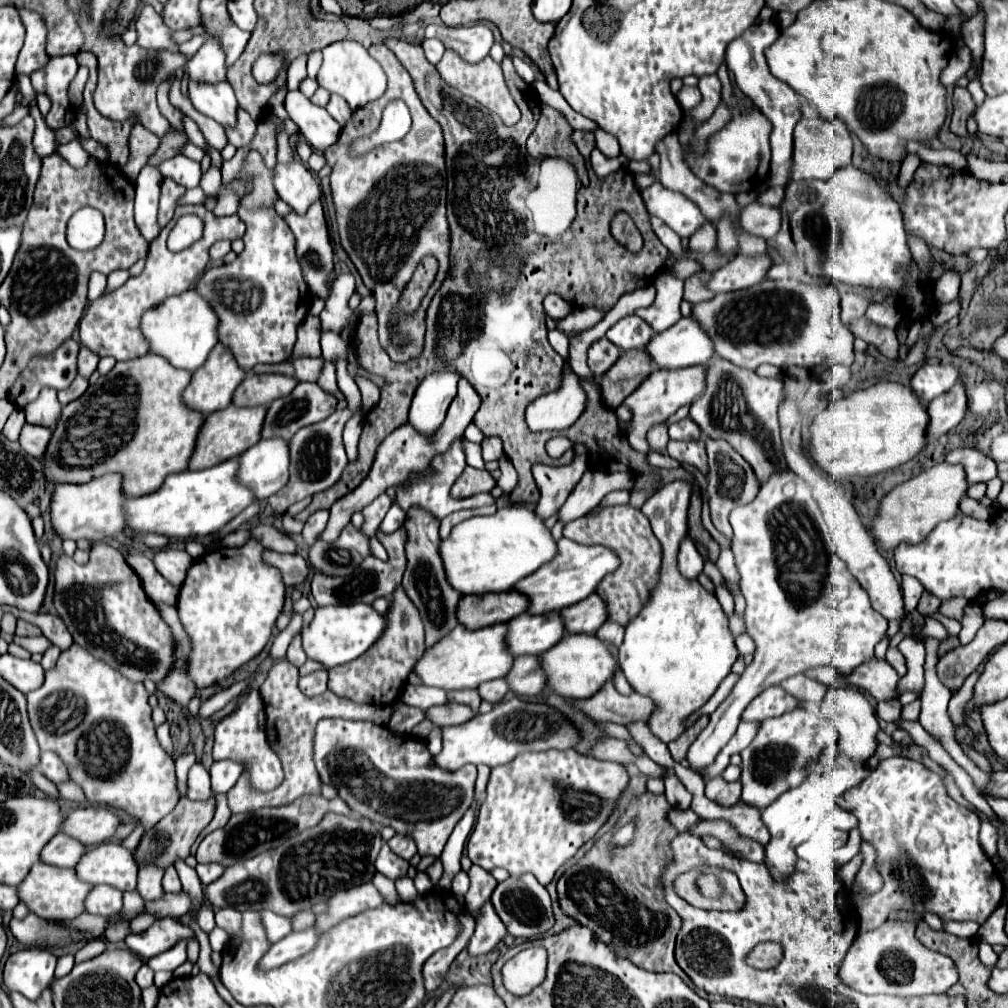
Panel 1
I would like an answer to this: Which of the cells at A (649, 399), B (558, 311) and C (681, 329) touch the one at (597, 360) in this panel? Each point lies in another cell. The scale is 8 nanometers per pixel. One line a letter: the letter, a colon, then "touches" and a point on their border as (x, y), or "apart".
A: apart
B: apart
C: apart

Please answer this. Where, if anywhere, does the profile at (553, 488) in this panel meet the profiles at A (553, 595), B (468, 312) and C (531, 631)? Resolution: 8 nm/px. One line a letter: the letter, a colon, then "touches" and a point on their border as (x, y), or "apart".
A: apart
B: touches (557, 465)
C: apart

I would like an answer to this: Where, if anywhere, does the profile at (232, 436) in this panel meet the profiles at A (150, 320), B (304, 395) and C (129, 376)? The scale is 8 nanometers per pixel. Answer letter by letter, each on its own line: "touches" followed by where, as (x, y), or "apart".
A: apart
B: touches (263, 422)
C: touches (195, 443)

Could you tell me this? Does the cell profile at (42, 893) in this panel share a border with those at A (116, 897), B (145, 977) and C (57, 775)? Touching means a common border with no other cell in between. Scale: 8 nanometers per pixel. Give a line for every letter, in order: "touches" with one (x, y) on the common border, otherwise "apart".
A: touches (84, 898)
B: apart
C: apart

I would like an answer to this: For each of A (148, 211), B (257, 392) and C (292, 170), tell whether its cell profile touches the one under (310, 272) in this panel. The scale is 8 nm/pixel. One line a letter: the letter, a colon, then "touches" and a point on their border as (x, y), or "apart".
A: apart
B: apart
C: touches (308, 208)

